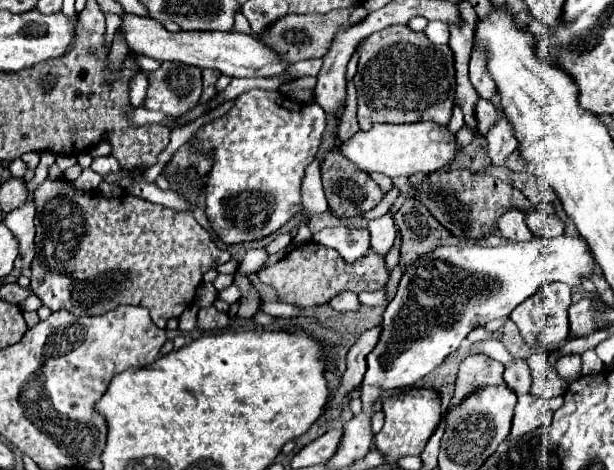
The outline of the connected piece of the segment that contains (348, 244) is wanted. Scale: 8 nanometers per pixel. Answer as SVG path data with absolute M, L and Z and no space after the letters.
M324 228L312 236L312 242L334 248L346 262L356 262L370 248L370 234L366 228Z

